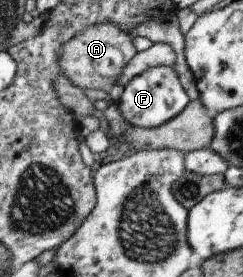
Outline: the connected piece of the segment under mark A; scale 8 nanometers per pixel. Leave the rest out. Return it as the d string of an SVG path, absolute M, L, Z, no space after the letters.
M112 23L85 26L69 41L64 41L63 45L59 46L57 56L59 74L80 90L84 88L106 90L115 84L122 66L136 53L131 40L125 28Z

